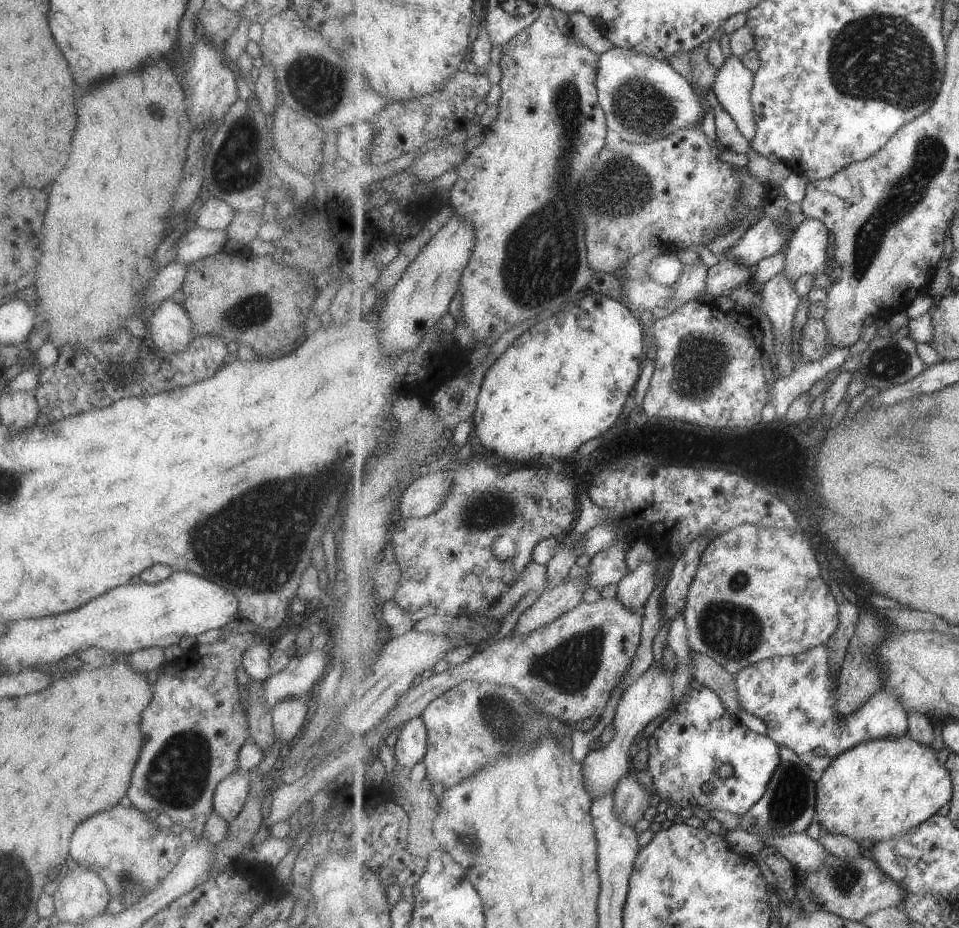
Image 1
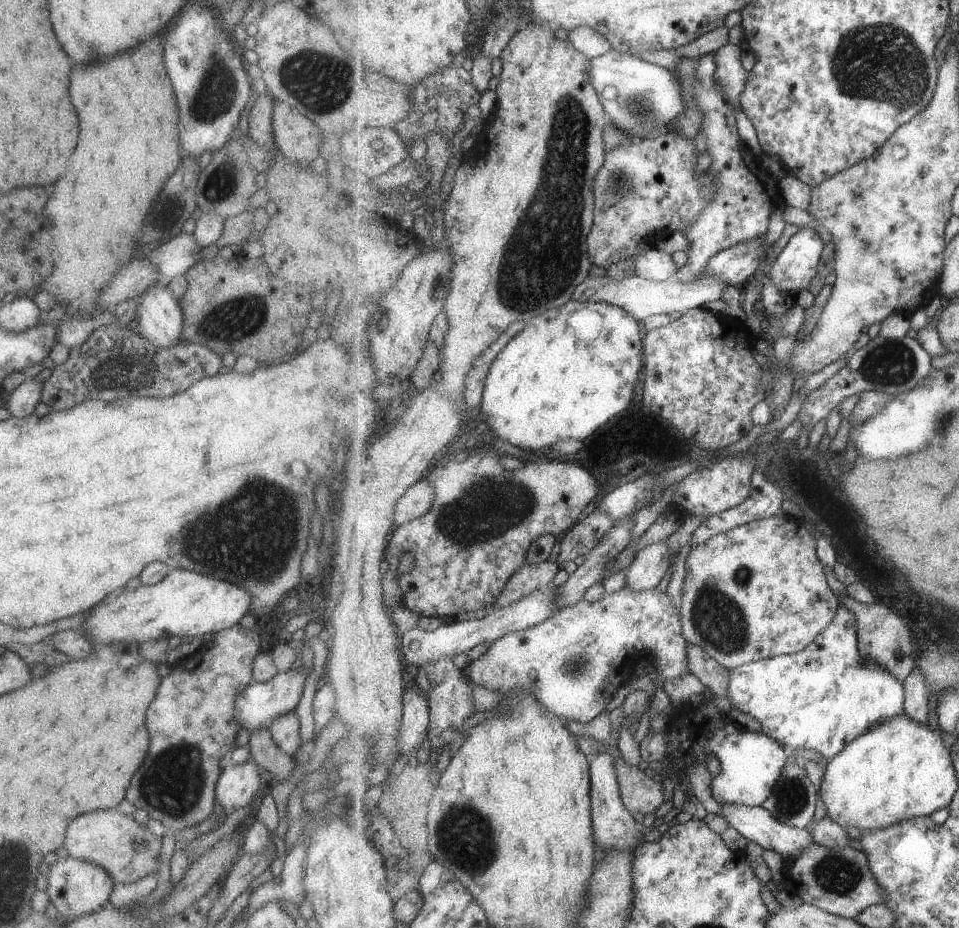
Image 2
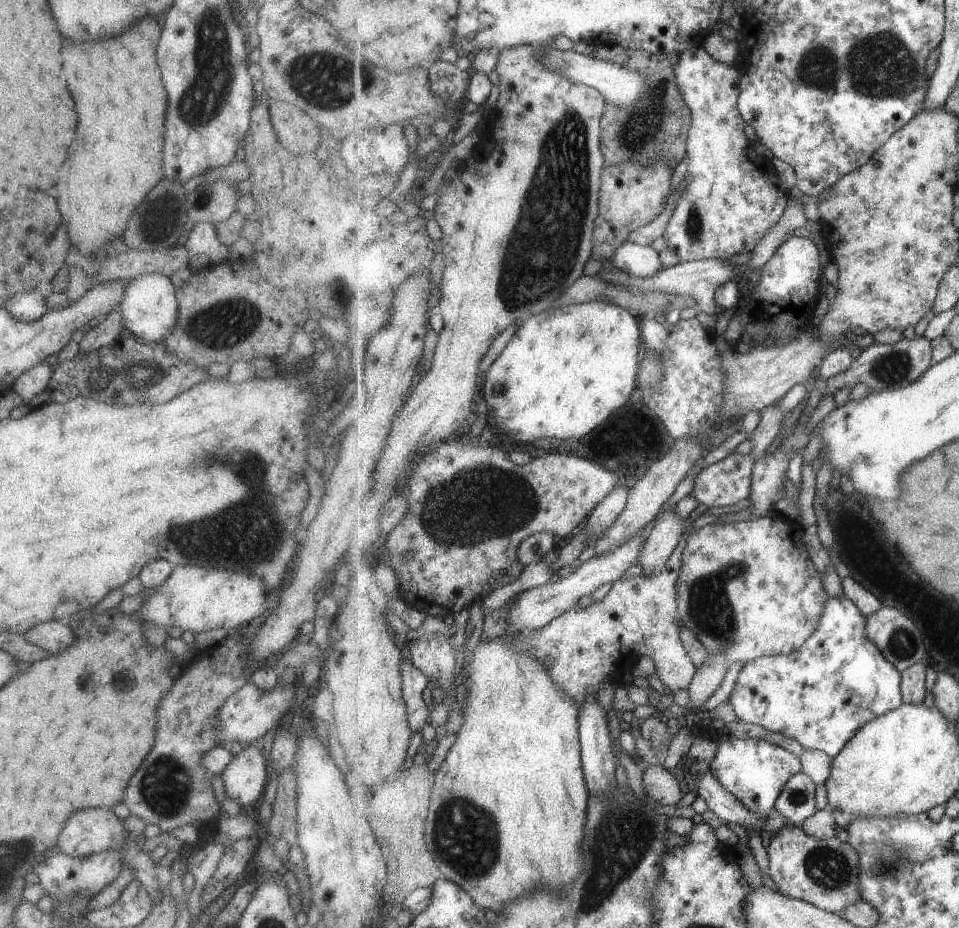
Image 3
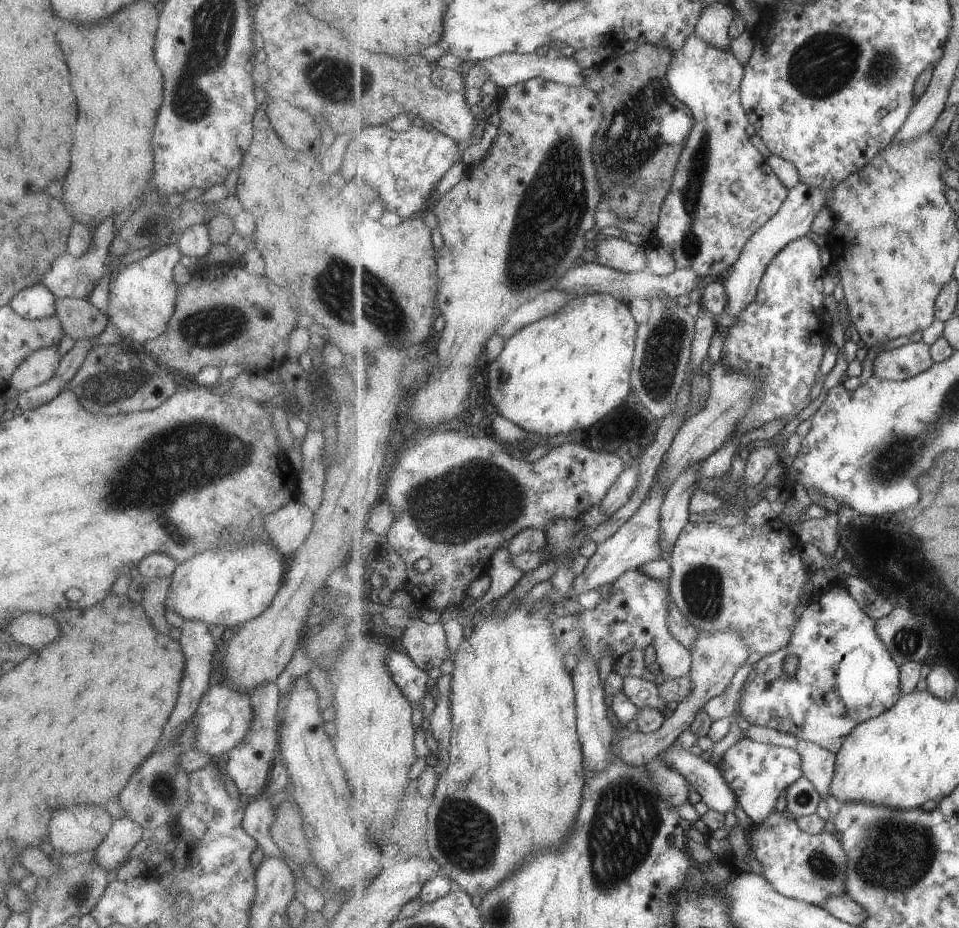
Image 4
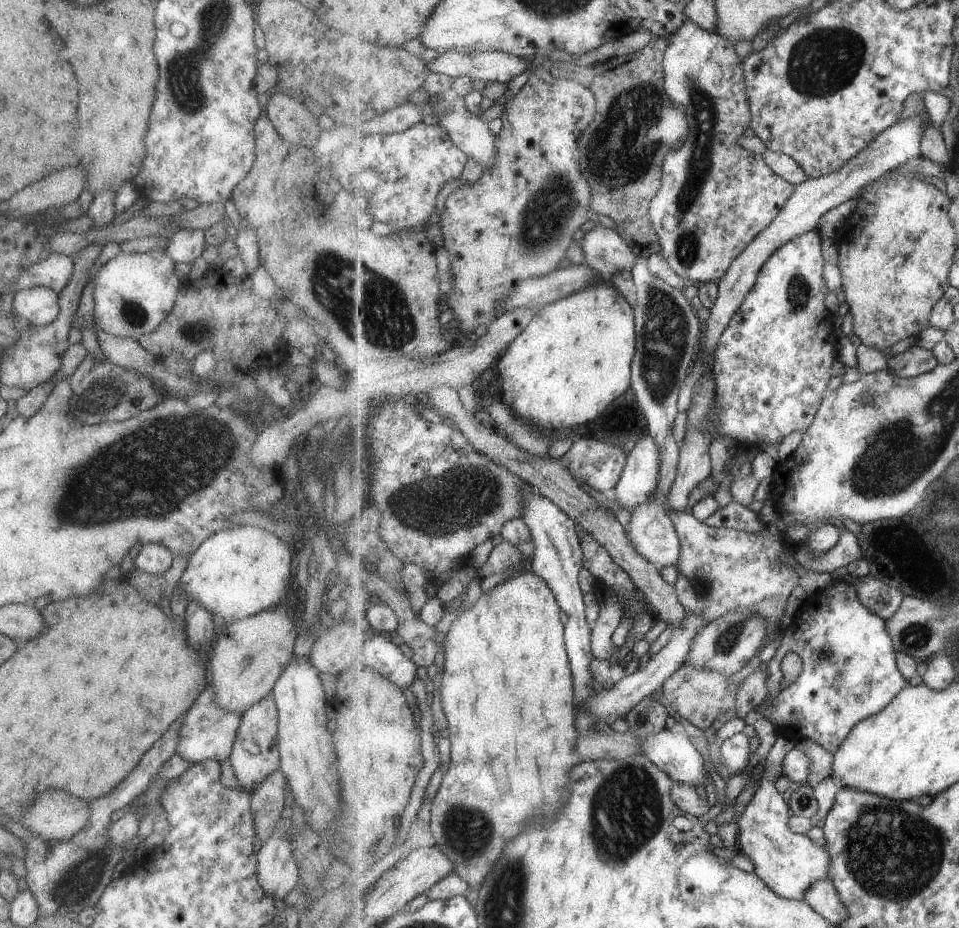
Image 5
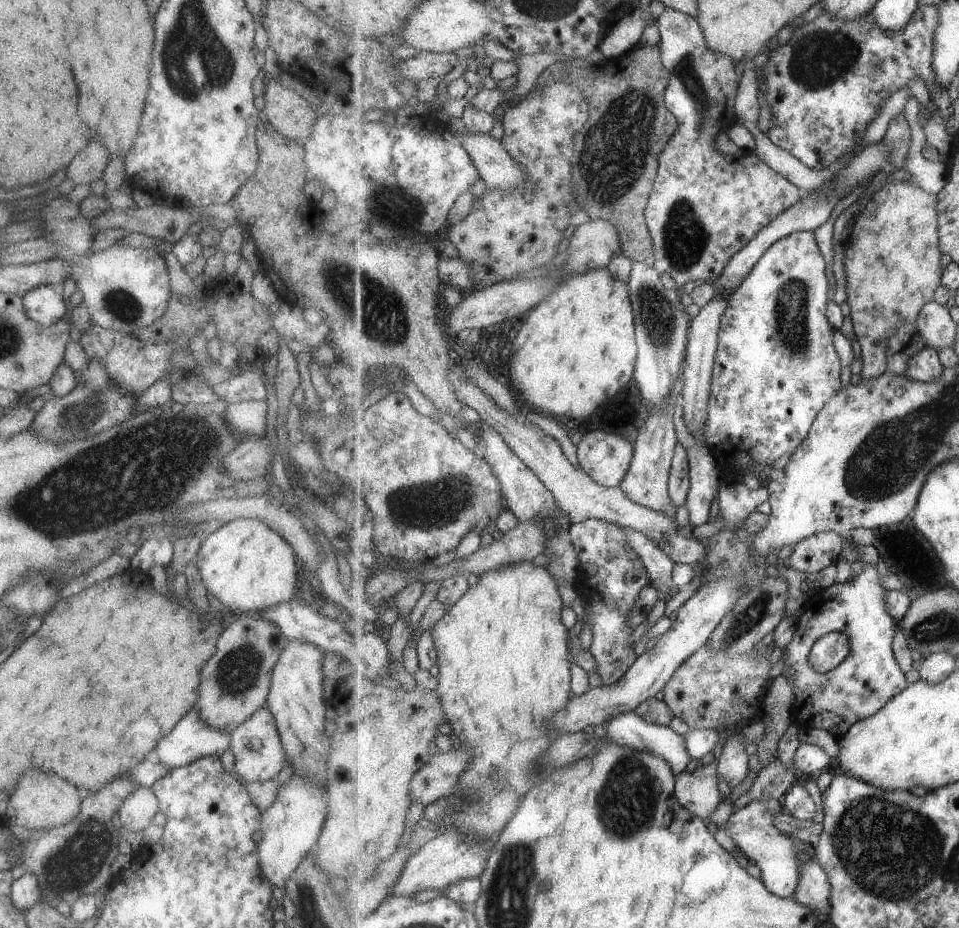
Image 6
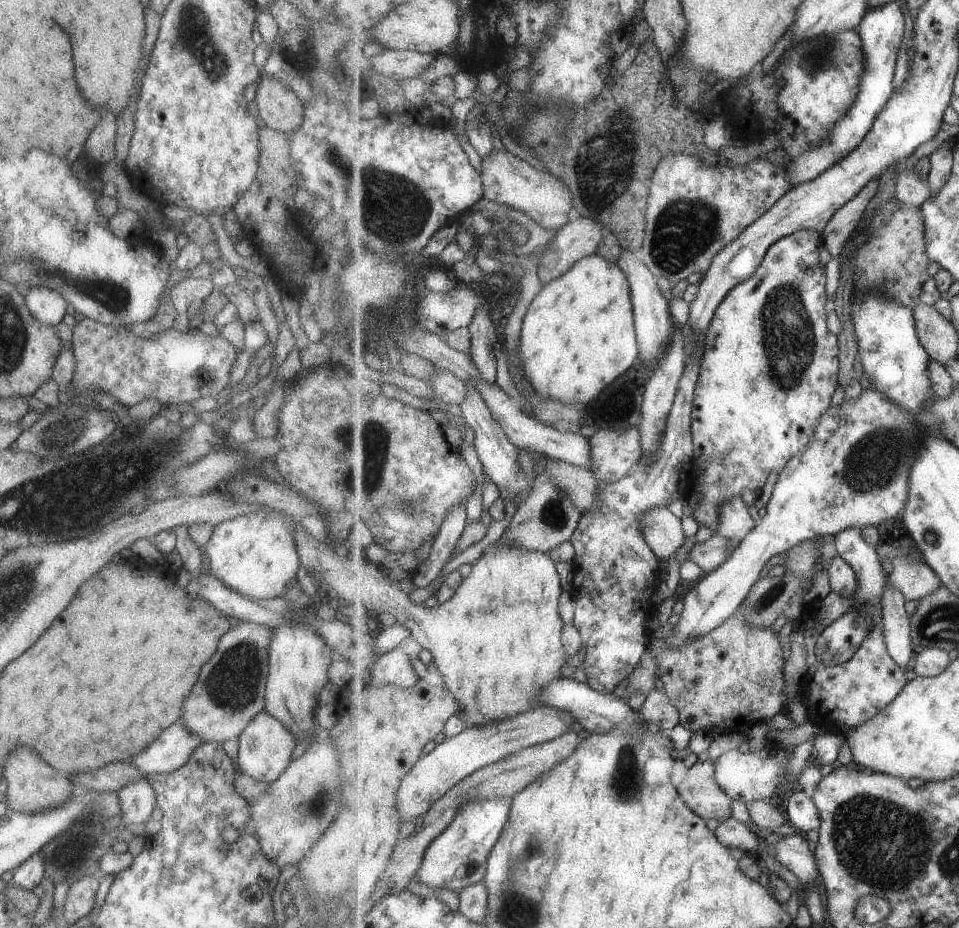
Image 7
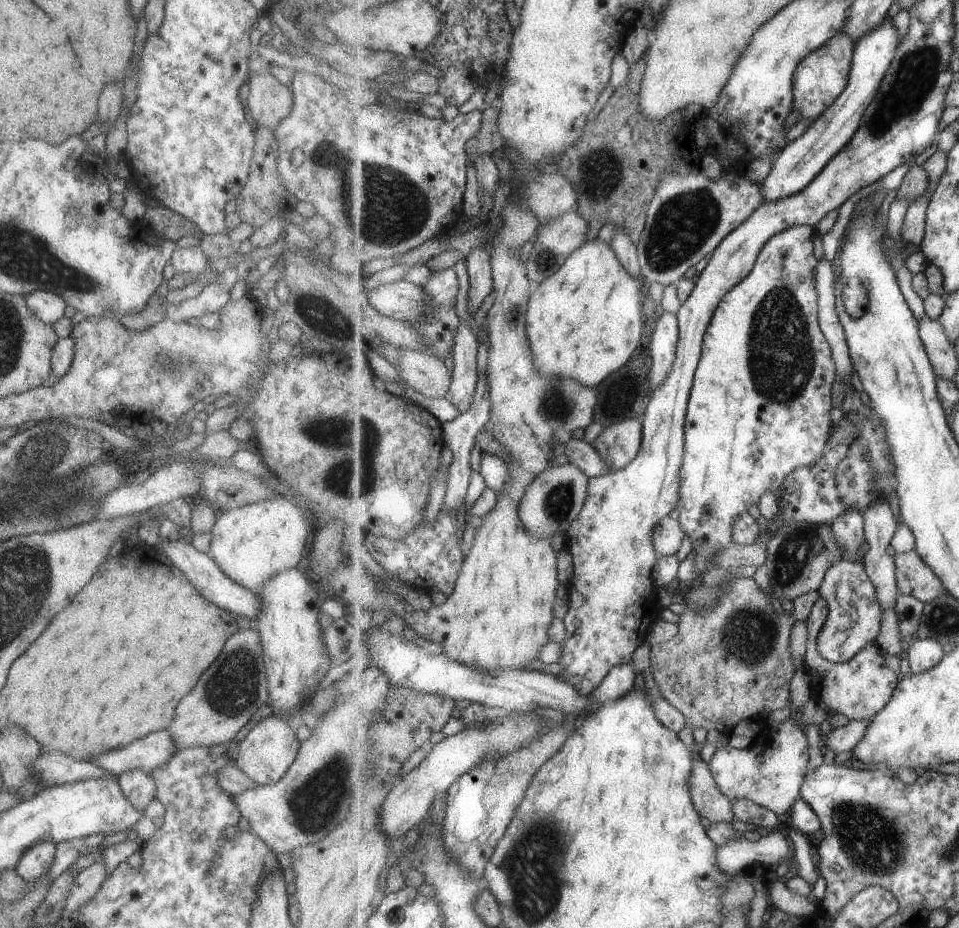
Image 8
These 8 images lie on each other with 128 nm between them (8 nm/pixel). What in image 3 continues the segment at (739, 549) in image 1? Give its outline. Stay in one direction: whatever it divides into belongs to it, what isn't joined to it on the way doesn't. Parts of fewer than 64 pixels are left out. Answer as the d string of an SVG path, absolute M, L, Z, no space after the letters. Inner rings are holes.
M775 512L773 515L770 514L753 521L739 521L727 524L717 523L689 531L683 550L680 578L676 587L678 613L683 626L692 629L711 653L723 654L731 662L743 662L743 664L746 664L759 657L789 654L799 650L808 641L808 638L816 632L817 627L820 625L821 617L824 614L825 605L828 604L831 596L825 590L824 578L821 572L815 568L815 564L811 560L811 554L809 554L809 550L807 550L807 546L803 542L803 536L801 536L802 525L797 520Z

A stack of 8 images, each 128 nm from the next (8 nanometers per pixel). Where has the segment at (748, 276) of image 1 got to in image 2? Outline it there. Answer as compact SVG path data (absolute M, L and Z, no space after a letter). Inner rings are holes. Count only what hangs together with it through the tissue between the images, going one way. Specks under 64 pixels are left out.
M635 274L617 282L617 280L611 280L609 276L603 278L589 276L581 285L576 287L573 299L581 303L586 301L607 302L622 307L629 314L635 316L637 321L643 322L645 318L661 316L661 314L670 315L671 312L683 314L693 308L702 307L710 301L721 299L728 286L727 283L714 277L701 277L686 282L677 275L665 281L653 281Z

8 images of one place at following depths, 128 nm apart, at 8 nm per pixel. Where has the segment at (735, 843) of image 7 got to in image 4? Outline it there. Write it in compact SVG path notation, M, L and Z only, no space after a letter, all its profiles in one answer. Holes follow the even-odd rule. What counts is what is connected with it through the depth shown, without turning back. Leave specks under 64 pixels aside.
M773 810L761 824L753 824L749 833L751 850L763 867L763 876L780 894L819 907L823 907L831 896L846 894L847 854L833 834L805 833L786 810Z

